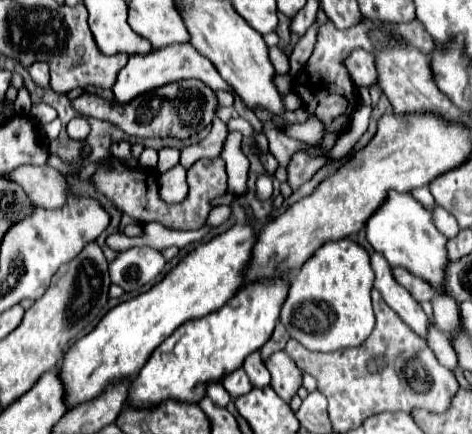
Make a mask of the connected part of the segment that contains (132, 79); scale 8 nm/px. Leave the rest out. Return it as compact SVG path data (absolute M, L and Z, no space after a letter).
M182 42L182 44L168 44L166 48L160 50L152 50L148 54L132 54L128 64L120 70L116 84L112 86L111 91L114 98L122 104L130 102L134 96L160 88L164 84L170 82L178 82L184 78L196 78L202 80L204 84L208 84L212 90L224 90L236 96L230 84L226 84L222 80L222 76L218 76L218 72L214 72L214 64L210 64L210 60L206 60L202 54L196 52L196 48L190 42Z

